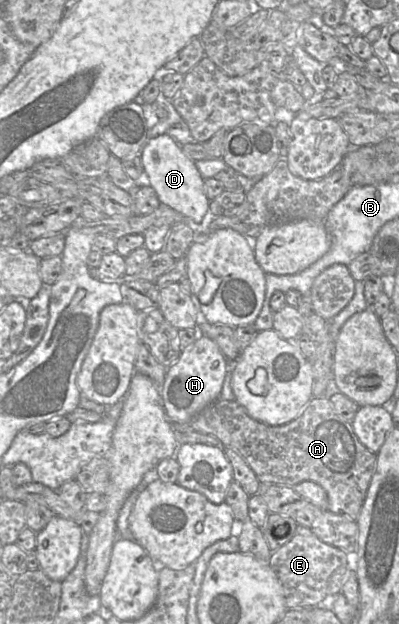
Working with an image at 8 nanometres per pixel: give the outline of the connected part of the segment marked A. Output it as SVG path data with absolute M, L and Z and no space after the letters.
M313 397L296 419L281 426L270 426L253 419L236 400L218 399L193 416L188 425L192 430L212 435L224 446L236 450L253 470L259 482L293 487L302 481L313 481L326 491L328 511L346 515L353 520L359 517L375 472L377 454L360 442L352 423L335 412L329 398Z

